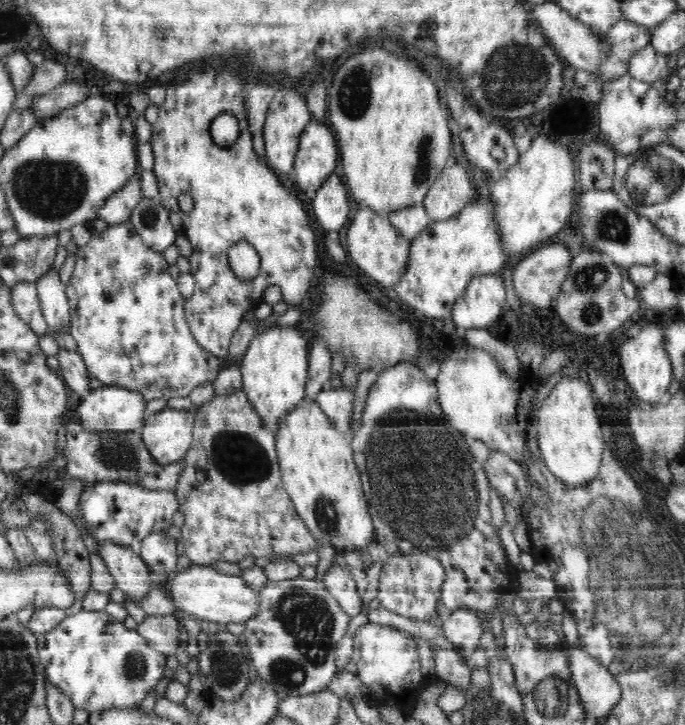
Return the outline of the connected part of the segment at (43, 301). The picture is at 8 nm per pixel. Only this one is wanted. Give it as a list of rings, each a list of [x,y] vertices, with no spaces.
[[[54,266],[50,267],[35,282],[43,317],[57,331],[69,333],[71,308],[66,295],[66,287],[60,281],[60,274]]]

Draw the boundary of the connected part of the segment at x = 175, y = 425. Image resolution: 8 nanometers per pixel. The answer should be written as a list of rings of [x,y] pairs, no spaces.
[[[170,407],[151,414],[145,423],[141,438],[152,459],[163,467],[180,463],[186,458],[193,443],[194,411]]]

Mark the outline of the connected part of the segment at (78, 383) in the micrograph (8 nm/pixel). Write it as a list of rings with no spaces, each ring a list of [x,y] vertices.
[[[60,347],[57,354],[59,375],[65,380],[68,390],[72,391],[75,401],[84,398],[97,384],[88,374],[85,362],[79,353]]]

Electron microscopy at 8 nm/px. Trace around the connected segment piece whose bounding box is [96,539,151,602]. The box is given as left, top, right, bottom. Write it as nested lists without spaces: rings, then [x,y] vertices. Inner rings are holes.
[[[100,539],[96,541],[98,554],[104,560],[110,575],[114,577],[115,586],[123,591],[131,600],[142,602],[151,590],[151,572],[148,569],[148,565],[141,559],[138,551],[131,547],[118,545],[110,540]]]

